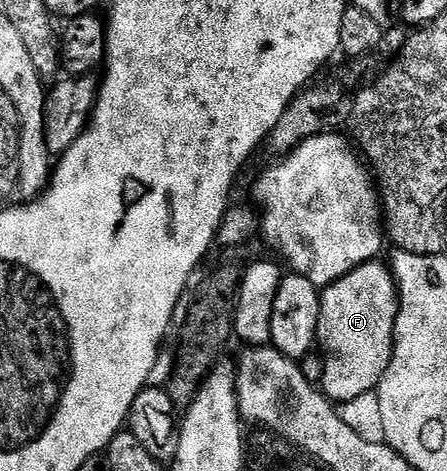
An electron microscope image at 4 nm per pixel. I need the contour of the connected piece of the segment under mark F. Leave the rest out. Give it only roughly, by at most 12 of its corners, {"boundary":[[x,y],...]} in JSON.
{"boundary":[[381,262],[322,290],[321,391],[374,394],[399,290]]}

